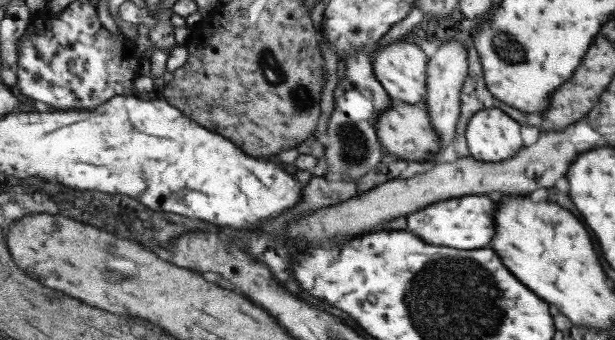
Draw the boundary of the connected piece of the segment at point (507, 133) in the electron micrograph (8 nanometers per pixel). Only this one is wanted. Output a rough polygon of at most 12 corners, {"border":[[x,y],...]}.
{"border":[[498,108],[478,110],[464,131],[469,156],[512,158],[520,125]]}

